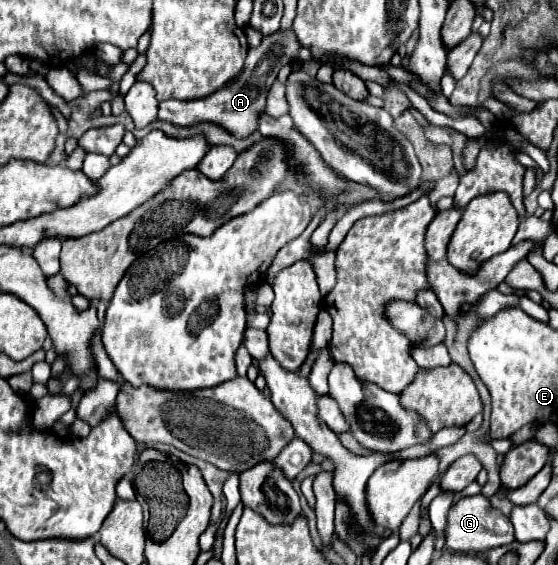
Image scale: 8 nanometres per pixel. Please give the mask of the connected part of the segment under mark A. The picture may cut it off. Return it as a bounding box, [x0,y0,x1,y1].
[157,28,301,138]

